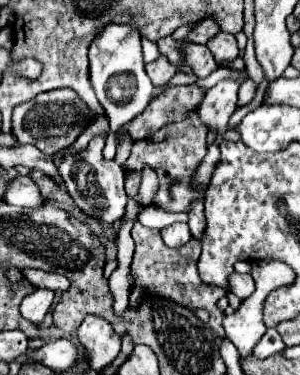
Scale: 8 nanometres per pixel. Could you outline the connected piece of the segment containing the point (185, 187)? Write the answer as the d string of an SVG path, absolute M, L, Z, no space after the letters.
M195 107L187 119L183 119L179 123L169 123L167 127L161 127L159 131L155 131L151 137L135 143L135 151L131 153L131 159L127 159L127 163L123 165L127 197L141 203L137 199L141 171L143 171L143 167L151 167L159 177L159 189L157 189L151 205L161 207L163 211L171 211L171 213L175 213L175 211L187 213L195 199L205 197L205 189L201 185L193 183L193 175L195 175L199 163L203 161L203 157L207 155L207 131L209 129L205 123L201 123L201 119L197 115L197 107Z

